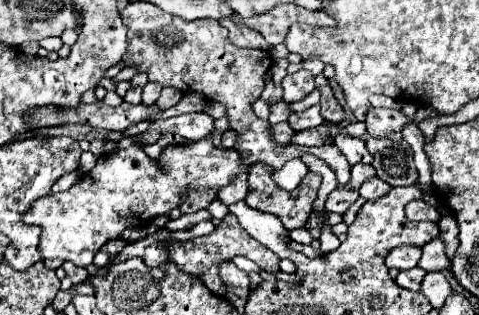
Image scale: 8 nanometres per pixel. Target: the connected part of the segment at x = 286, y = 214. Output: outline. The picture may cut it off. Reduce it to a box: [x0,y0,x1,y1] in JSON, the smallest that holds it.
[244,162,322,230]

